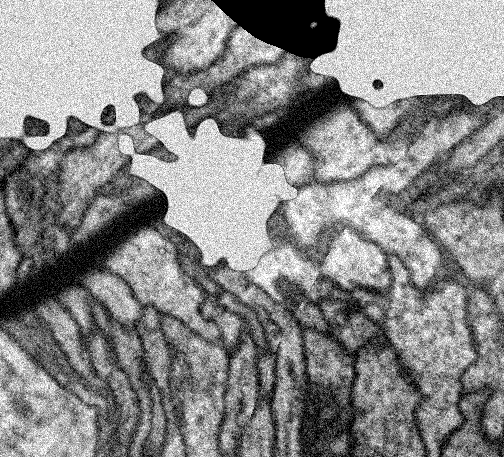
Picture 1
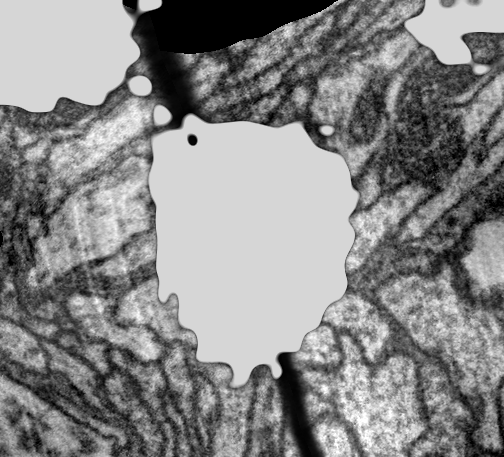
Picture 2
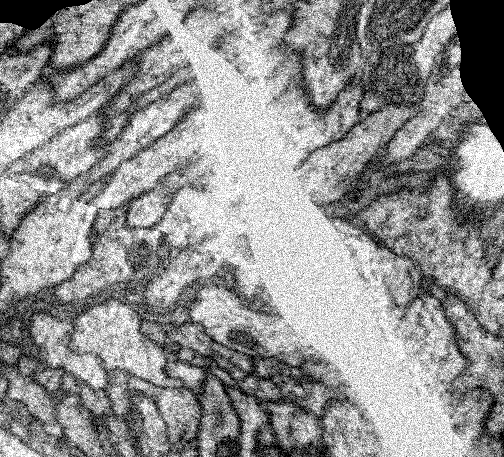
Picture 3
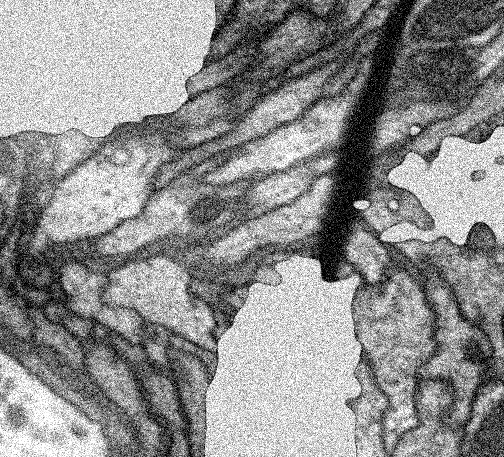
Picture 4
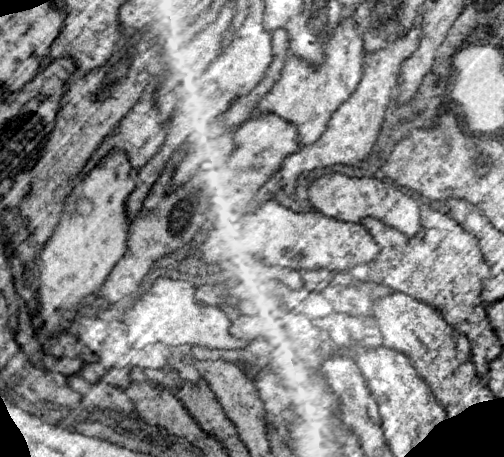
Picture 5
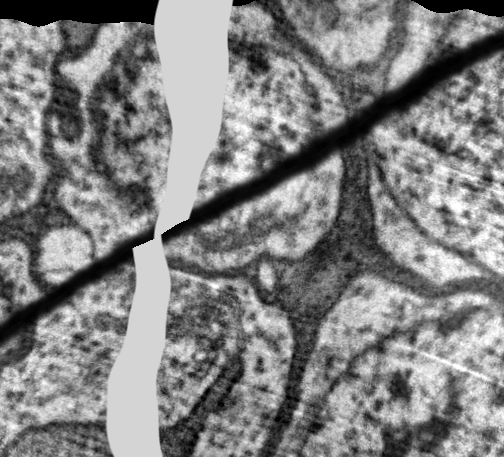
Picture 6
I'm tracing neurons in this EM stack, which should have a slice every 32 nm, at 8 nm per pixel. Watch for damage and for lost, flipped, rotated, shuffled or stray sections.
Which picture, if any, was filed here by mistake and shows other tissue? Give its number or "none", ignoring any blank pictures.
6

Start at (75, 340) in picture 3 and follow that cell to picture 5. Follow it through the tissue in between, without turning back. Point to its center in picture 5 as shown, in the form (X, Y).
(169, 313)

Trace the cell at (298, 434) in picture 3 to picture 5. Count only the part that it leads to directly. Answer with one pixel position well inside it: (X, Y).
(343, 328)

